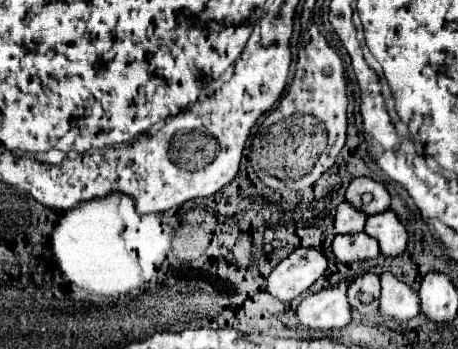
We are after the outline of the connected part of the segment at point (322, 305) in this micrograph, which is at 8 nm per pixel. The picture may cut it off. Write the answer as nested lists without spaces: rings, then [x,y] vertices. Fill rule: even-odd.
[[[343,281],[337,287],[329,287],[305,297],[297,307],[299,325],[317,331],[347,327],[351,321],[351,307],[345,295],[347,285],[349,281]]]

